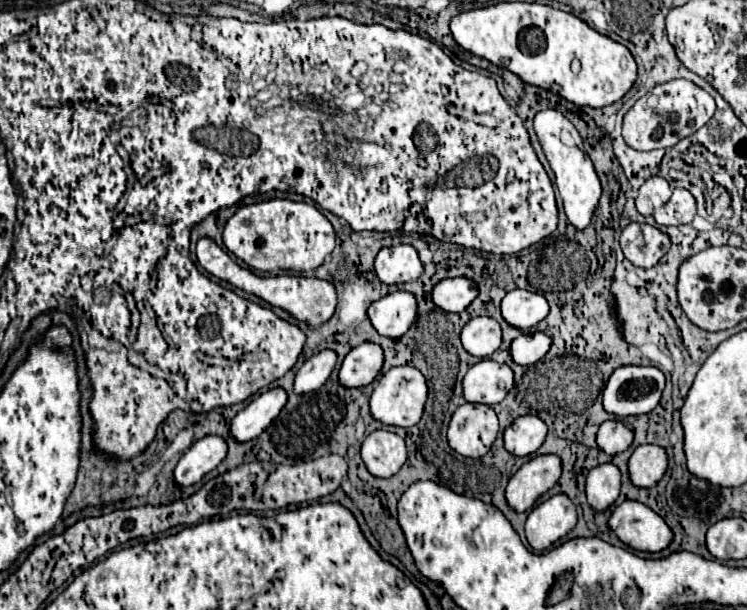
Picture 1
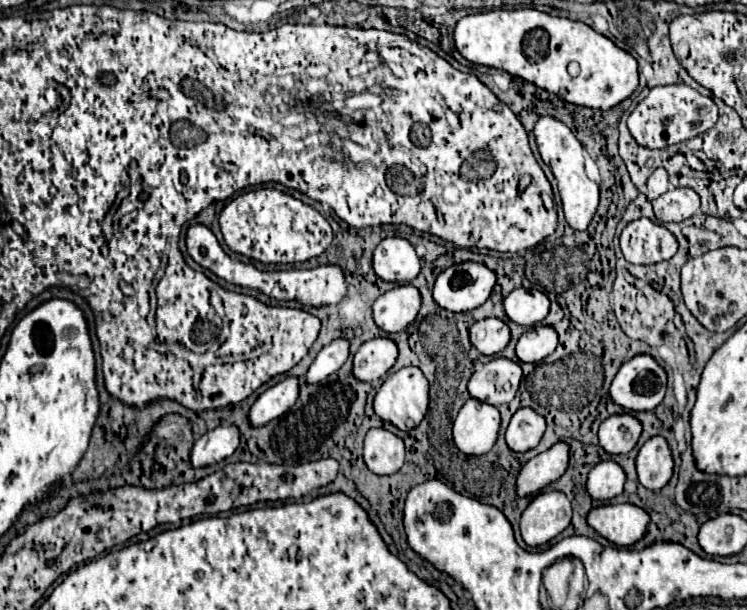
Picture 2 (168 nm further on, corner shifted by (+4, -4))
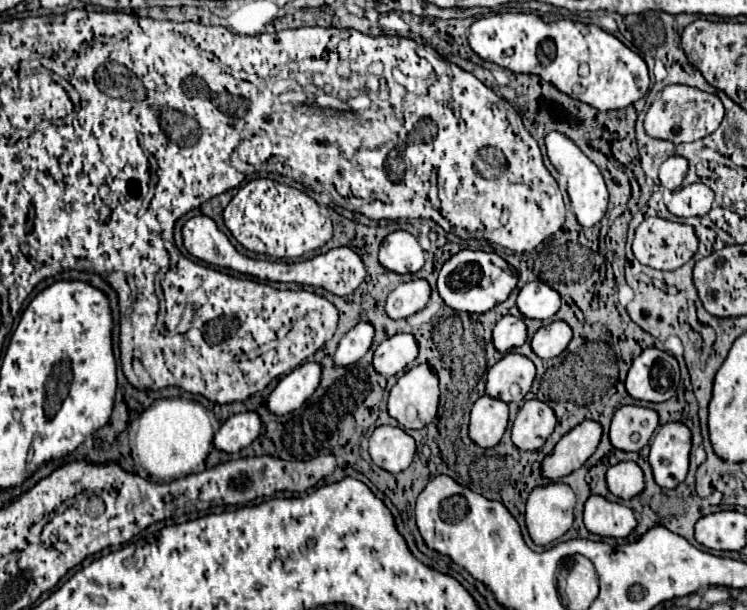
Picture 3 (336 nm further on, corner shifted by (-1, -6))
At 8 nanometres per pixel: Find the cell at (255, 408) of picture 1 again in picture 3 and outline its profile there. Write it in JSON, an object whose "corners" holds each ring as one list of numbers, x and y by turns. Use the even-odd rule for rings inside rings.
{"corners":[[306,362,284,376,278,386,268,396,268,410,276,416,298,410,318,388,320,366,316,362]]}

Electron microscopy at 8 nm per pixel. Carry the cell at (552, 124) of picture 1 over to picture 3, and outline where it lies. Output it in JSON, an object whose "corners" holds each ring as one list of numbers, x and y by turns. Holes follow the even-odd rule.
{"corners":[[556,130,550,132,550,134,546,134,544,144,546,144,548,158,550,158,552,166,562,176,568,178,568,196,570,196,576,220,584,228,590,228,590,226,598,224,602,220,604,212,606,212,606,206,608,206,608,190,606,190,606,184,604,184,604,178,602,178,598,166,568,136,564,136,564,134,556,132]]}

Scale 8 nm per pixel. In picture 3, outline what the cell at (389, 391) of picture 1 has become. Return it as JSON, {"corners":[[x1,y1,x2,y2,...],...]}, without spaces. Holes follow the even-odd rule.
{"corners":[[420,364,408,370,406,374,402,374,398,382,392,386,388,396,388,414,396,418,402,428,424,428,436,416,438,400,440,400,440,392,438,392,436,372,428,364]]}

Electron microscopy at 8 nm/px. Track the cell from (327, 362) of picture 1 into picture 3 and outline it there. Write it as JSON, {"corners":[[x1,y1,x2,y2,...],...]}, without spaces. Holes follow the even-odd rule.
{"corners":[[360,322,358,326,354,326,350,332,346,332,334,352,334,366,344,368,354,364,358,358,362,358,374,338,374,328,366,322]]}

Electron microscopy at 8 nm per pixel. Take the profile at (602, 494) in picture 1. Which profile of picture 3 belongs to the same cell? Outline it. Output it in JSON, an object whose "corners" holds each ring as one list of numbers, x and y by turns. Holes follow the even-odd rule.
{"corners":[[618,462,616,466,608,468,606,484,614,496,630,500,644,490,644,474,636,462]]}

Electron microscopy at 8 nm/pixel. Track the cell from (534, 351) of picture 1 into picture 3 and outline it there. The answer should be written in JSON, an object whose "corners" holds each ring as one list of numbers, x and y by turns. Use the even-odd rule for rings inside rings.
{"corners":[[552,322,550,326,542,326,542,328,536,330,536,334,532,336,532,350,540,358,556,358,568,346,570,340,572,340,570,326,566,322]]}

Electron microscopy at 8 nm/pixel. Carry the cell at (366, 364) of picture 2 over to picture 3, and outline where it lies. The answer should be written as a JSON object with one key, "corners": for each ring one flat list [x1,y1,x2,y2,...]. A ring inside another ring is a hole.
{"corners":[[394,334,380,342,372,366,382,376,394,376,418,356,418,344,410,334]]}

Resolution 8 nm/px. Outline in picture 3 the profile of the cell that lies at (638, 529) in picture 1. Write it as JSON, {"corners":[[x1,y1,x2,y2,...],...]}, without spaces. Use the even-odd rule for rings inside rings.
{"corners":[[590,496,584,506,584,524,592,534,604,538,626,538,636,528,634,512,628,506]]}

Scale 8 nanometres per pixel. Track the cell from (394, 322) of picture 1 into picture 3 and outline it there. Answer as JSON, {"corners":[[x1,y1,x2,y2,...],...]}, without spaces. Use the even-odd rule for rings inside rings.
{"corners":[[410,280,404,284,398,284,386,300,386,314,392,320,408,318,416,312,420,312,430,298,430,286,426,280]]}

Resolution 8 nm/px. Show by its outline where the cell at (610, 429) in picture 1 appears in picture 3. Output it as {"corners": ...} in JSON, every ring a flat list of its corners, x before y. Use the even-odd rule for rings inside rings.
{"corners":[[622,406,610,424,610,442,624,452,638,452,658,428,658,414,644,406]]}

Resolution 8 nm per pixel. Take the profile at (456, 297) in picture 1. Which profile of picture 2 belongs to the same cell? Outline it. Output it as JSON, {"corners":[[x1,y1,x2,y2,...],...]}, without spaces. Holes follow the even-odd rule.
{"corners":[[459,262,443,270,433,286,435,302,449,312,479,308,493,292,497,274,481,262]]}

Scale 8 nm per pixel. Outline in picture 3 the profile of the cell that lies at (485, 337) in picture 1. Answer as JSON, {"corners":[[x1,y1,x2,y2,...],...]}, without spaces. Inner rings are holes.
{"corners":[[504,316,492,330,492,344,498,352,510,352,526,342,526,324,522,318]]}

